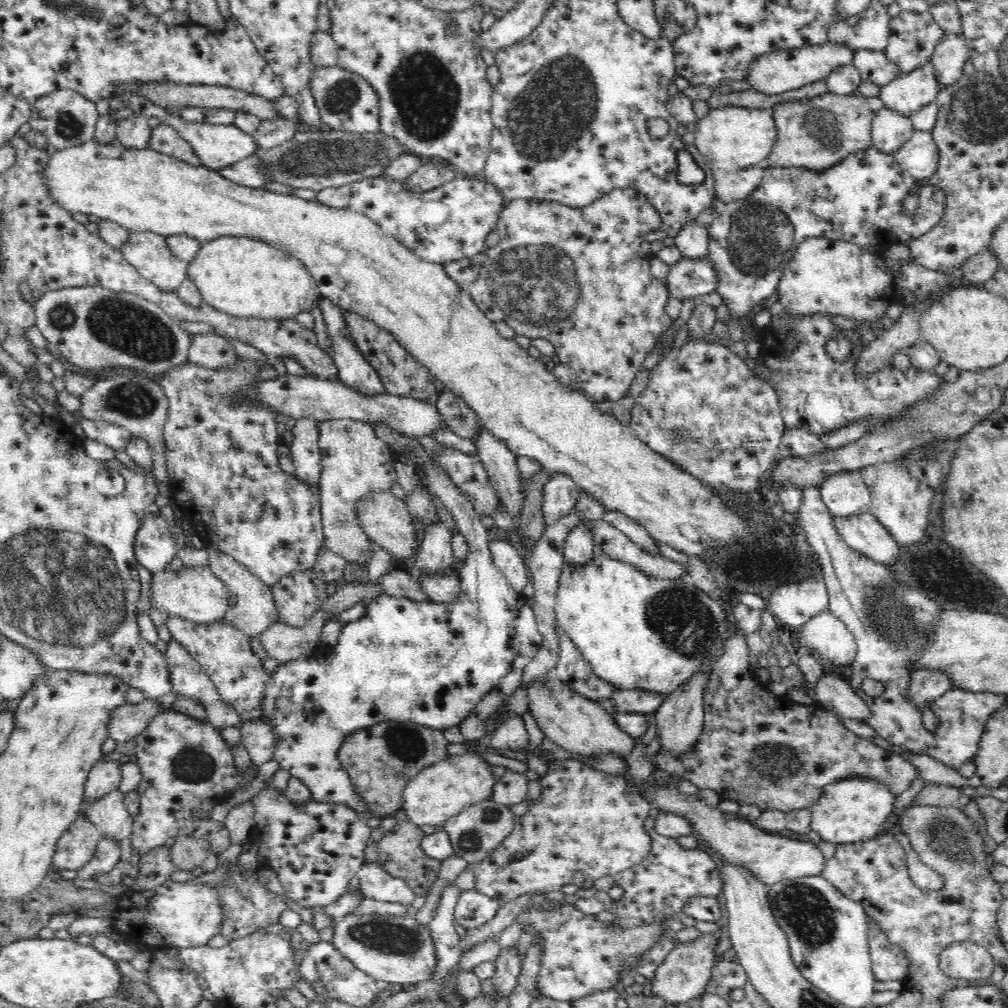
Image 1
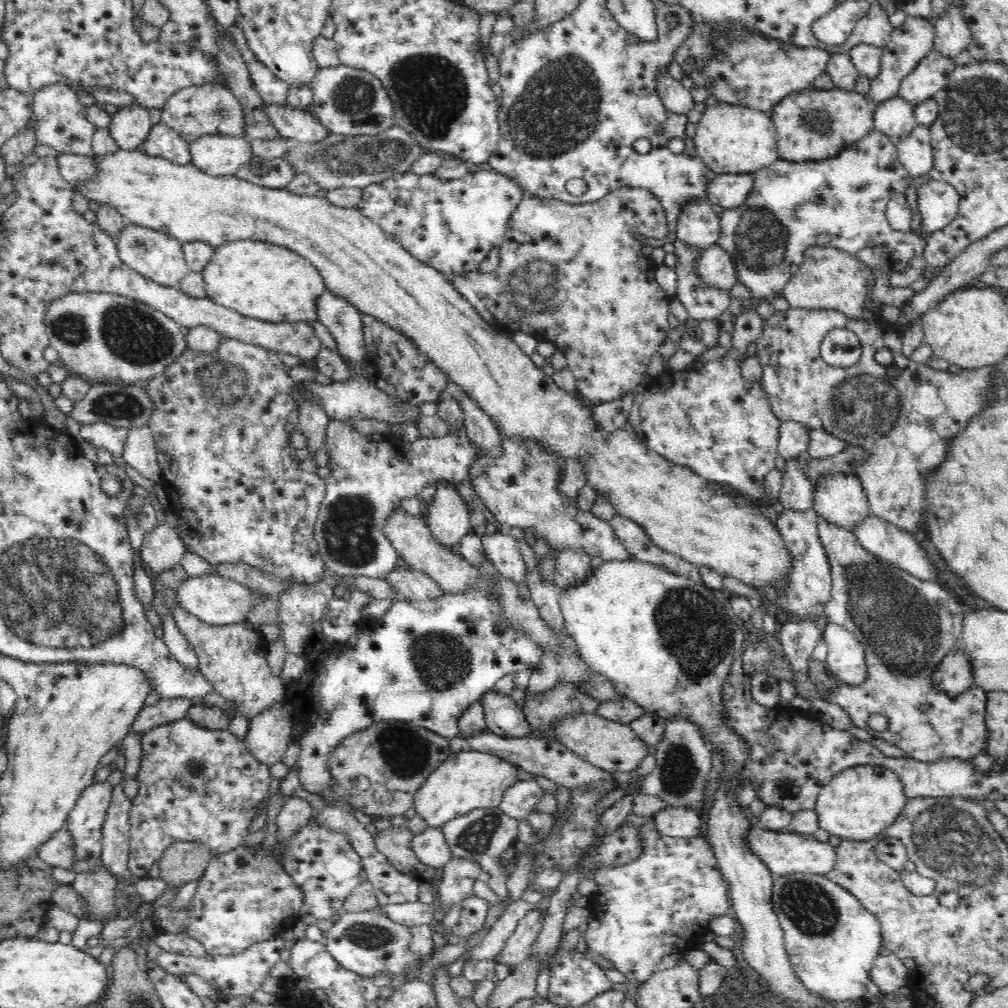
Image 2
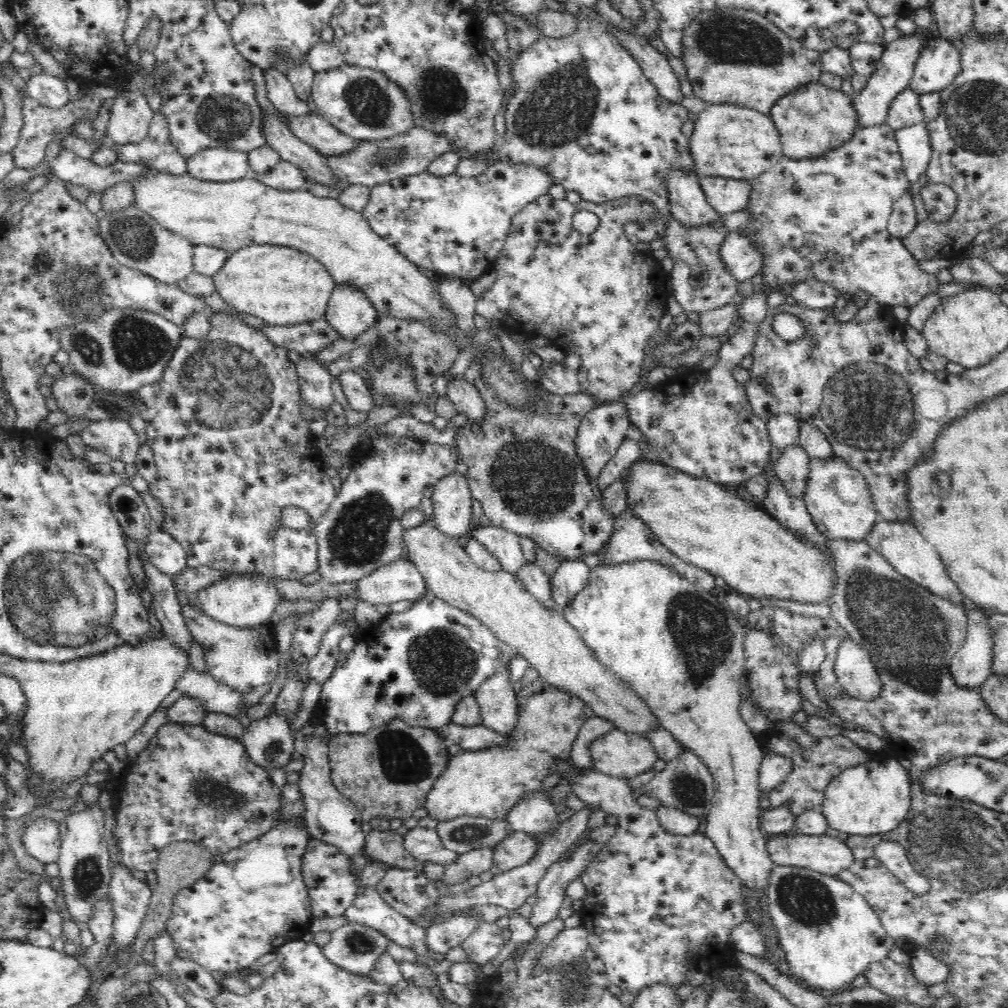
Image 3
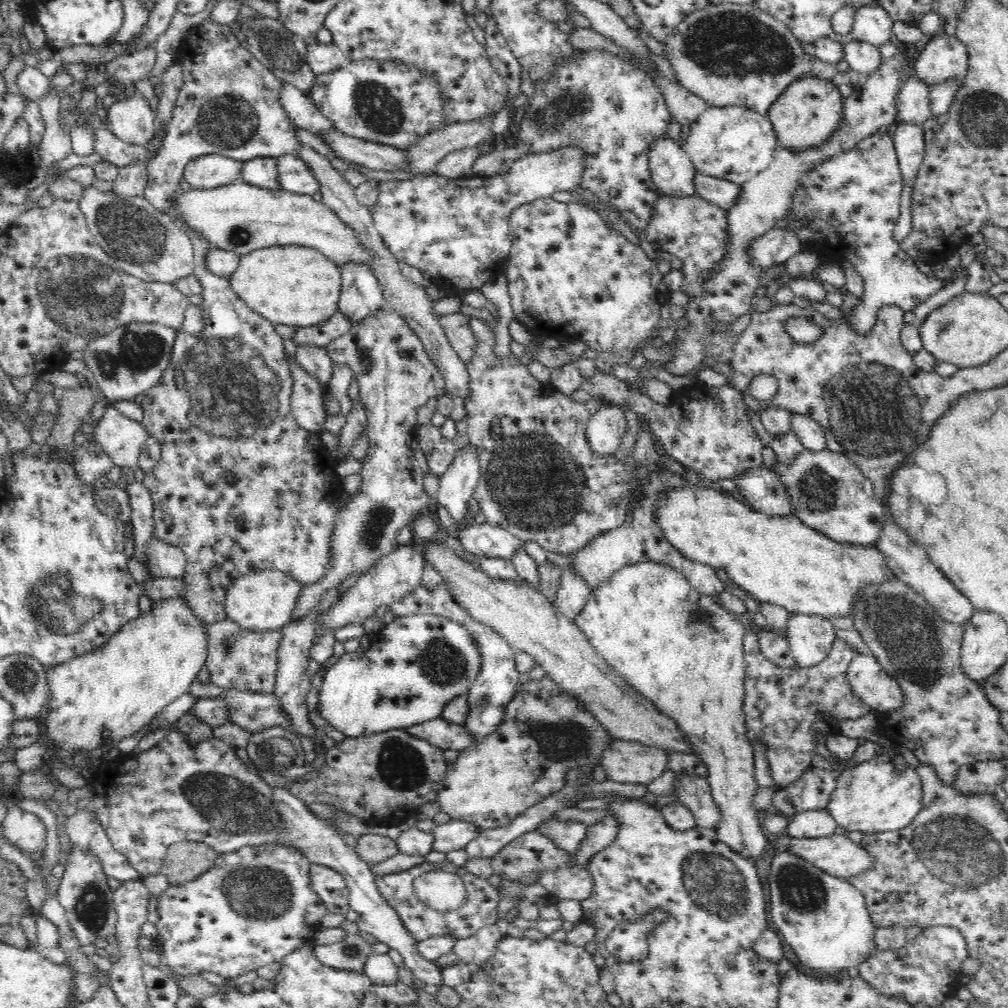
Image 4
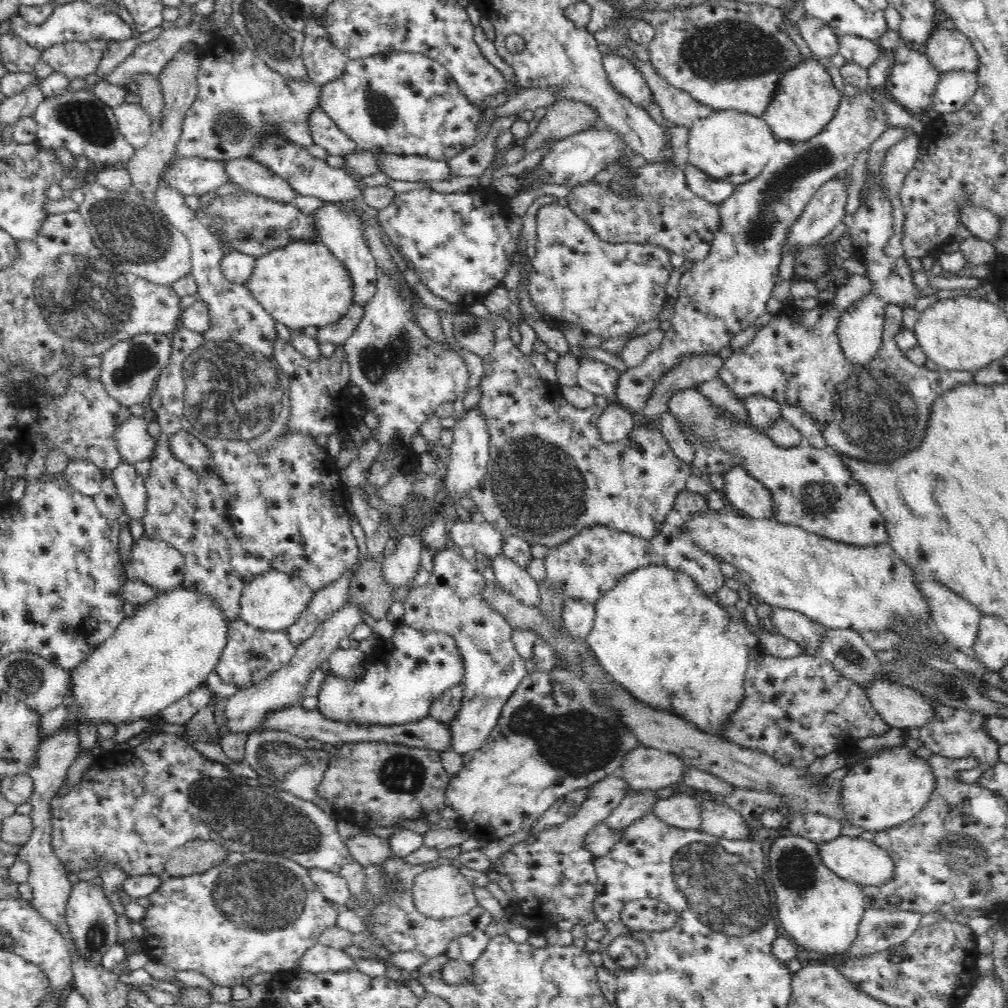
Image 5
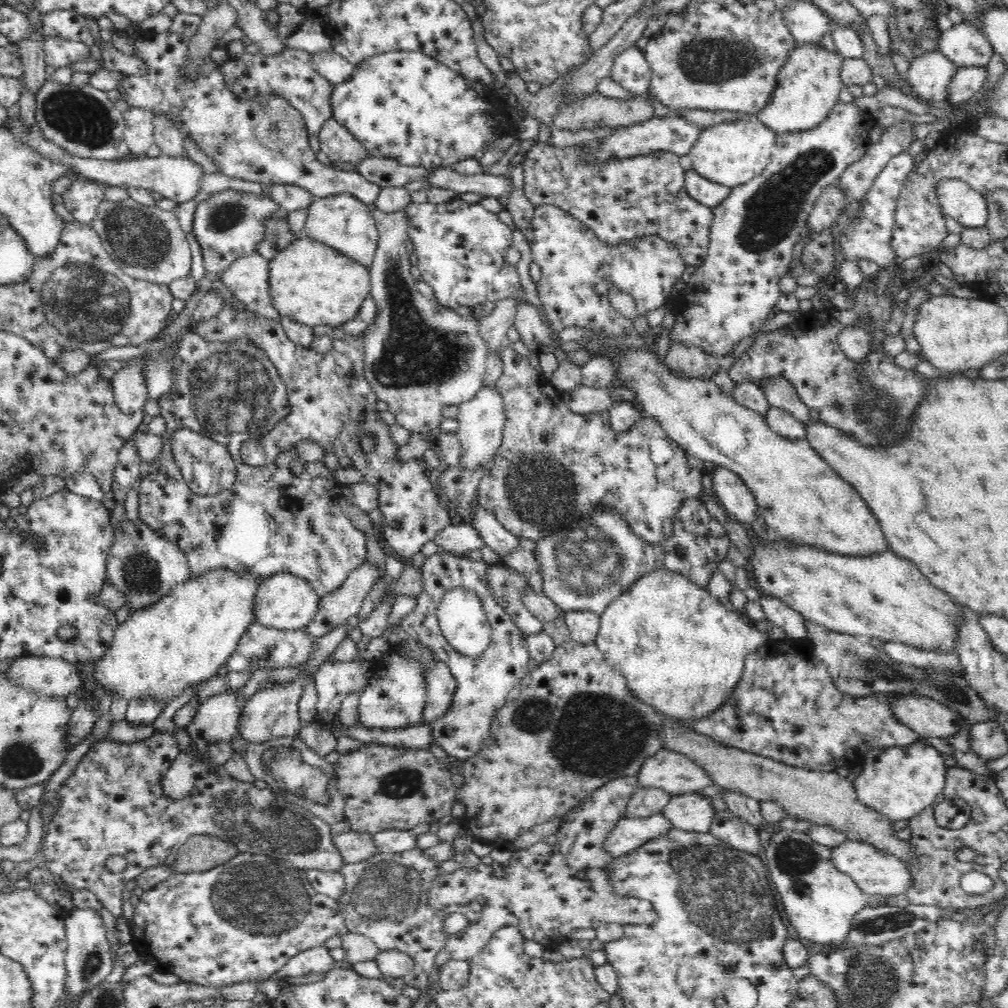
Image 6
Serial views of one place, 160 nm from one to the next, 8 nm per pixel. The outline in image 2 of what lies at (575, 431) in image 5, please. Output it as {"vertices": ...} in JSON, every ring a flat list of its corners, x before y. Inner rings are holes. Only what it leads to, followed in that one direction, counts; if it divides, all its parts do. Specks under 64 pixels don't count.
{"vertices":[[502,436,504,454,500,458,488,458,479,456,476,464,472,466,472,476,470,480,477,495,482,499,490,513,494,514,497,522,505,528,536,528,552,548,559,552,566,548,582,548,592,557,602,557,604,561,628,561,633,560,633,554,629,552,625,544,618,539,613,527,608,521,593,517,592,513,580,513,575,510,575,505,568,503,560,493,558,493,558,481,560,478,561,466,564,462,562,458,555,458,549,452,543,452,543,448,535,442,522,440,521,438,507,438]]}

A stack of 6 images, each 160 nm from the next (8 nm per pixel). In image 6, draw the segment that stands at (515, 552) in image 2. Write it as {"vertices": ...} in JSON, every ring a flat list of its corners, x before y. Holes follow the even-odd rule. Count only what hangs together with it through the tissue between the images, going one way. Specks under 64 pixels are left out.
{"vertices":[[461,522,446,526,433,540,439,552,448,552,457,555,476,555,482,548,486,548,486,541,473,524]]}

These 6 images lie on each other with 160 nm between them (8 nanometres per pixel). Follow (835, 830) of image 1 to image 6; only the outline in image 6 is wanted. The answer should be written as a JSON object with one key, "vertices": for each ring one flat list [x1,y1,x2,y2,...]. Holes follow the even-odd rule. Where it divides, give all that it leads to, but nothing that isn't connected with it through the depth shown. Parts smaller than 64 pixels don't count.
{"vertices":[[924,739,903,747,870,749,862,764,862,772,852,782,858,802,892,823,918,816,936,800,945,785,944,759]]}

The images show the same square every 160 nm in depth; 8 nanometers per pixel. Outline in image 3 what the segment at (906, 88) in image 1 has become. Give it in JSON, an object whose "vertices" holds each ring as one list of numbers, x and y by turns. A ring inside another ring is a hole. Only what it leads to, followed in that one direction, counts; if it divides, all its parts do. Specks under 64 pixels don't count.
{"vertices":[[930,38,916,63,909,87,918,95,941,91,962,70,960,50,940,38]]}

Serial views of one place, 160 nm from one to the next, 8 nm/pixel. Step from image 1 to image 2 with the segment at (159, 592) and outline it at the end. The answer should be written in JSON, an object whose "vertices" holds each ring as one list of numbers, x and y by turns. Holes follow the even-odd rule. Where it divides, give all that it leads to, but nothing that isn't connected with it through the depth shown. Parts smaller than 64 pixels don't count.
{"vertices":[[218,573,188,577,184,582,180,582,175,590,178,602,176,606,208,625,238,624,246,621,248,612,252,610,249,587]]}

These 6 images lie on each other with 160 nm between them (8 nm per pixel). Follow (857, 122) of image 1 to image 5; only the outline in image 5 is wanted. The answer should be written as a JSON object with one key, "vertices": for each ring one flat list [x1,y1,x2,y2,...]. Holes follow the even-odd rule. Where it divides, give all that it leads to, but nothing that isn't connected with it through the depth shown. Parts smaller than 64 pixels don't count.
{"vertices":[[812,56,800,63,797,68,783,75,774,90,772,102,761,117,780,141,806,143,814,139,836,116,844,95,835,88,826,61]]}

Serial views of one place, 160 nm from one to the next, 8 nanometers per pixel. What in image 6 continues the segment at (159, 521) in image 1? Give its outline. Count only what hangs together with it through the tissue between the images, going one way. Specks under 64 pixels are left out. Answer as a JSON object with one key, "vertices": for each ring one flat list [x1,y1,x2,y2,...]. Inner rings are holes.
{"vertices":[[140,518,135,522,124,520,122,524,114,526,117,536,107,561,108,584,116,586,126,594,131,611,158,602,175,586,186,584,191,578,186,555,173,542,156,536]]}

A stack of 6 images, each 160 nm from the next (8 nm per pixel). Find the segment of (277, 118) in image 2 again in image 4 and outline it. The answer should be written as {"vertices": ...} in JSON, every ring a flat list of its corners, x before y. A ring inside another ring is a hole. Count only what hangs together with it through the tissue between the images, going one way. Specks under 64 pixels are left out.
{"vertices":[[336,129,317,135,332,150,332,155,342,160,363,164,376,171,402,170,405,167,404,153,394,146,361,140]]}

